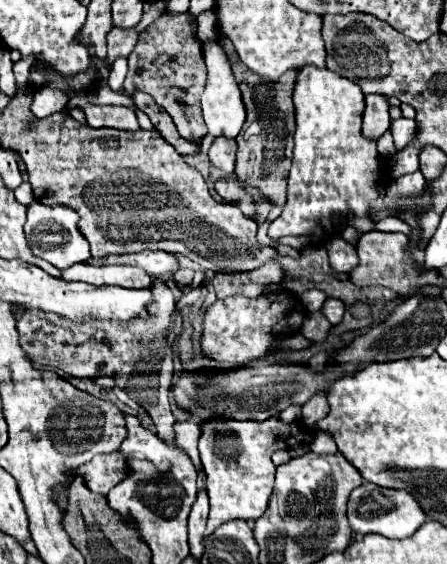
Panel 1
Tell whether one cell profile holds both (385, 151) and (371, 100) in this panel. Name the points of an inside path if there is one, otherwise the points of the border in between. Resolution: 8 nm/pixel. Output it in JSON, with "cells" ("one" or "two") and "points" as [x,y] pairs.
{"cells":"two","points":[[377,140],[387,130],[389,130]]}

